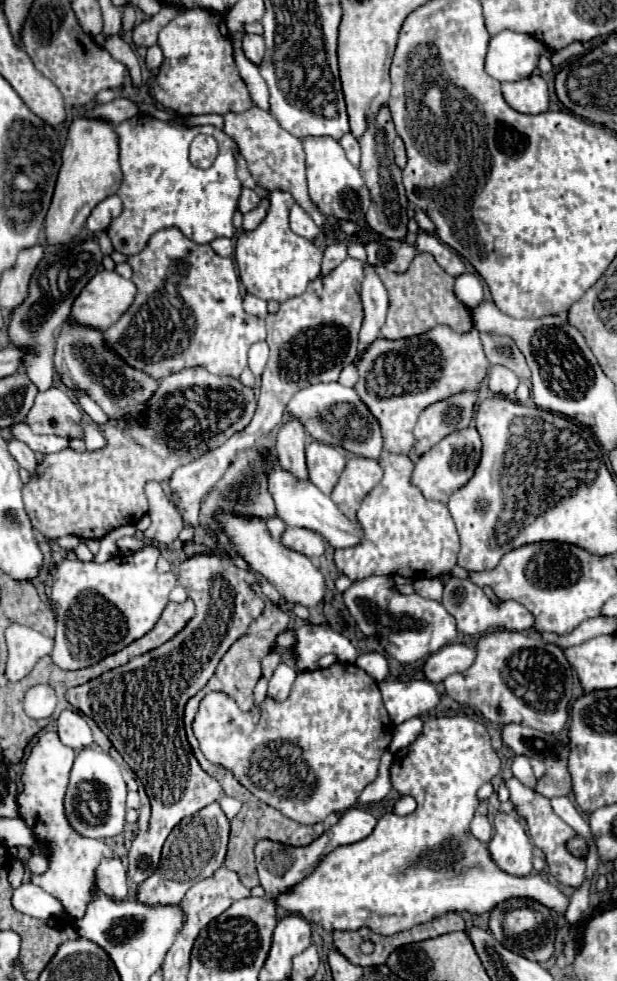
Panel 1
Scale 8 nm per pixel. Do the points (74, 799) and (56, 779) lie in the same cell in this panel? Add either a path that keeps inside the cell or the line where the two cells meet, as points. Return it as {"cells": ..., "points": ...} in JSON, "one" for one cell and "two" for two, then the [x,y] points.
{"cells":"two","points":[[74,763],[70,771],[69,783],[64,797],[64,811],[73,830],[77,834],[89,838]]}

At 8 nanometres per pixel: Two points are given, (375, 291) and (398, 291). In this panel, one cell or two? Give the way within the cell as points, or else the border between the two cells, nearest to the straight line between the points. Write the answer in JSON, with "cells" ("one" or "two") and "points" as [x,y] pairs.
{"cells":"two","points":[[374,267],[374,271],[382,279],[388,294],[388,312],[386,322],[380,331],[380,337]]}

